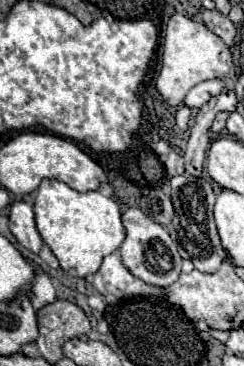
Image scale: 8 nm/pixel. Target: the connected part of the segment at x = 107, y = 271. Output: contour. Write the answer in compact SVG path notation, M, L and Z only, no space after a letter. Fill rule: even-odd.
M115 251L103 259L103 265L93 275L91 283L101 295L113 295L118 300L163 293L161 287L145 285L143 281L133 277L129 273L129 269L123 265L119 251Z

